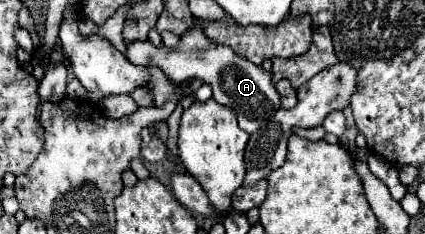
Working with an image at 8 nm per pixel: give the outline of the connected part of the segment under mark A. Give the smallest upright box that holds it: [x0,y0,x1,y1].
[125,25,281,133]

